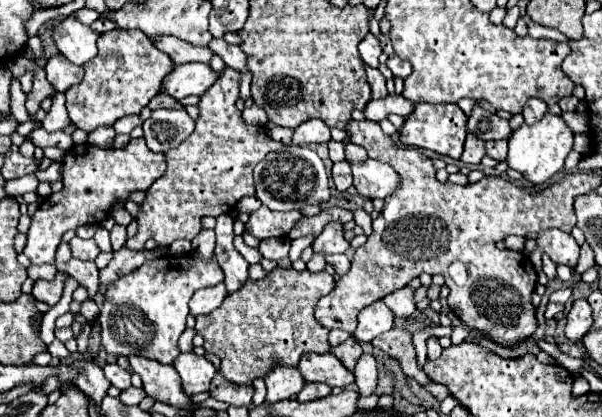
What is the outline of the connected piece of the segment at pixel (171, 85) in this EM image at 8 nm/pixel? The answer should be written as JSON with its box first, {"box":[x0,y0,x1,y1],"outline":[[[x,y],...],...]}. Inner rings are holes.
{"box":[162,64,218,98],"outline":[[[182,64],[174,66],[162,82],[162,92],[174,98],[186,98],[190,94],[202,96],[218,78],[208,64]]]}

